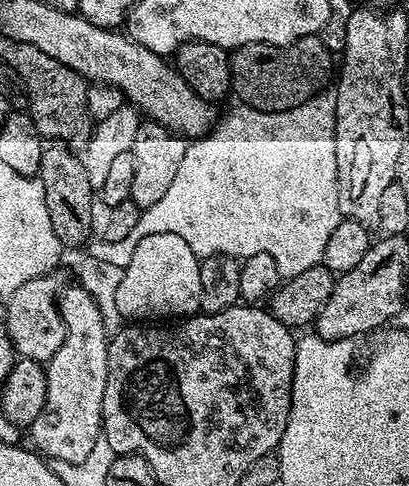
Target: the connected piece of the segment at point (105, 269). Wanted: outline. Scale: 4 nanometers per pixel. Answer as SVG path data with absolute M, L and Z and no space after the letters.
M329 90L320 92L319 95L313 96L307 102L303 102L286 112L264 112L263 110L237 106L237 109L224 120L225 117L212 129L210 135L194 139L186 147L183 154L183 162L175 174L175 182L171 182L171 186L167 189L167 194L163 194L163 198L159 198L159 202L155 202L155 206L142 211L141 218L138 224L135 225L135 230L131 234L127 234L127 238L123 238L123 242L115 242L113 244L110 240L98 238L98 240L94 239L88 245L87 251L93 256L87 257L78 266L77 276L81 279L78 281L80 287L85 288L91 294L91 298L95 298L95 302L99 306L99 314L103 314L103 322L106 329L117 330L122 327L123 317L119 314L119 306L115 306L115 290L119 290L119 282L123 282L124 268L131 262L131 256L135 254L135 246L139 246L139 242L151 234L179 234L179 238L183 238L183 242L187 242L187 246L191 246L191 250L199 258L215 255L244 258L254 256L260 252L266 252L271 254L271 258L275 258L275 266L279 266L279 274L283 278L292 277L298 272L311 270L321 264L323 250L327 246L327 238L334 232L335 226L339 226L339 222L343 218L339 210L339 186L337 185L337 163L335 162L336 95Z

